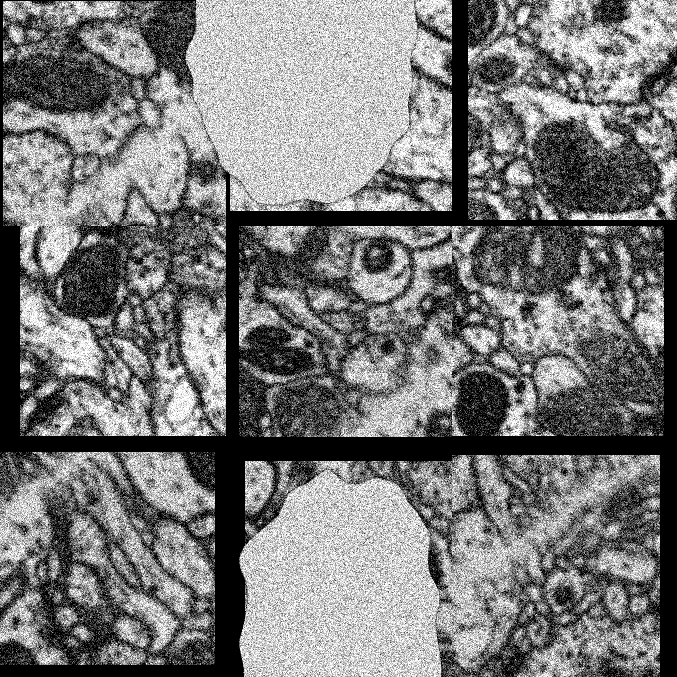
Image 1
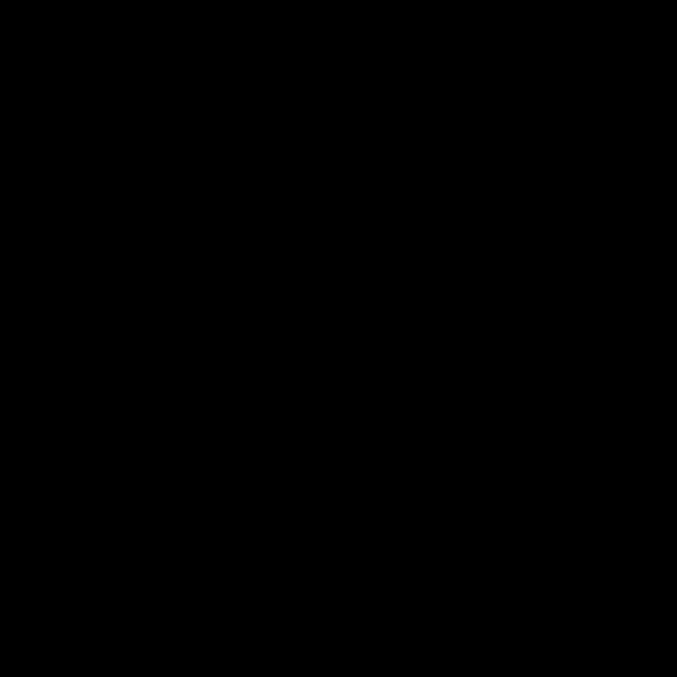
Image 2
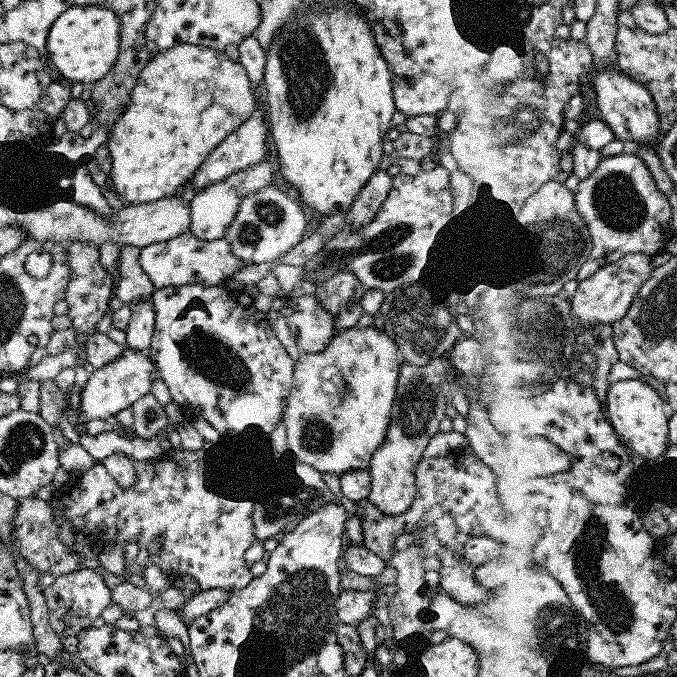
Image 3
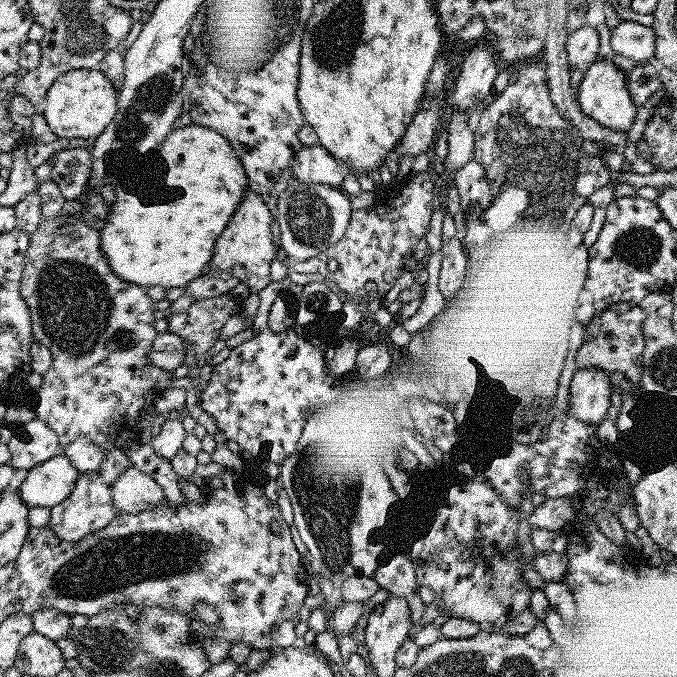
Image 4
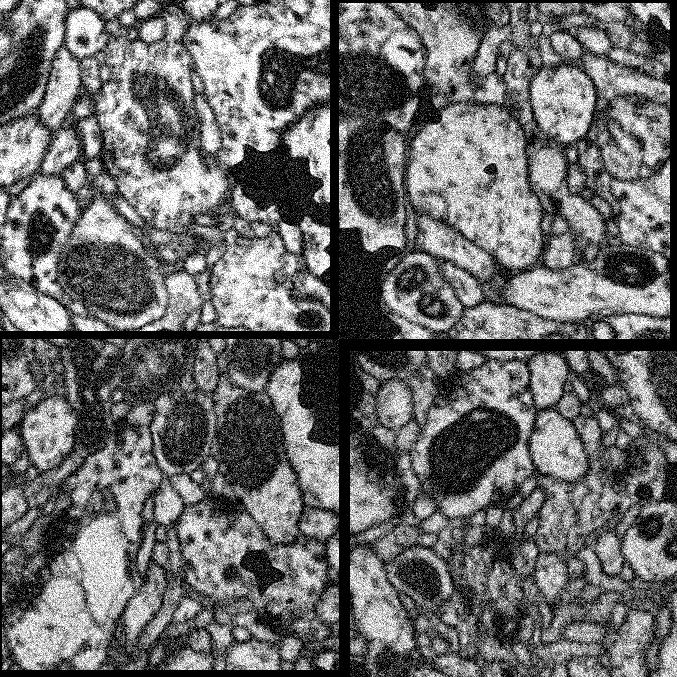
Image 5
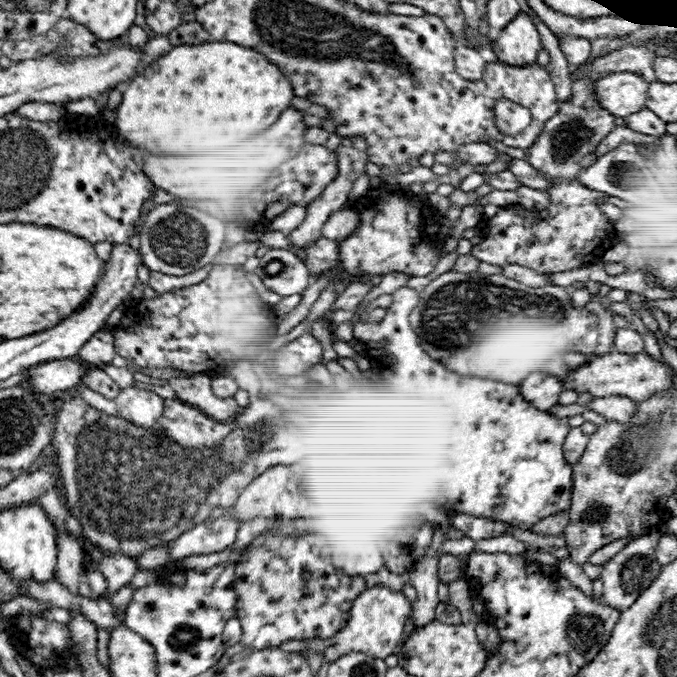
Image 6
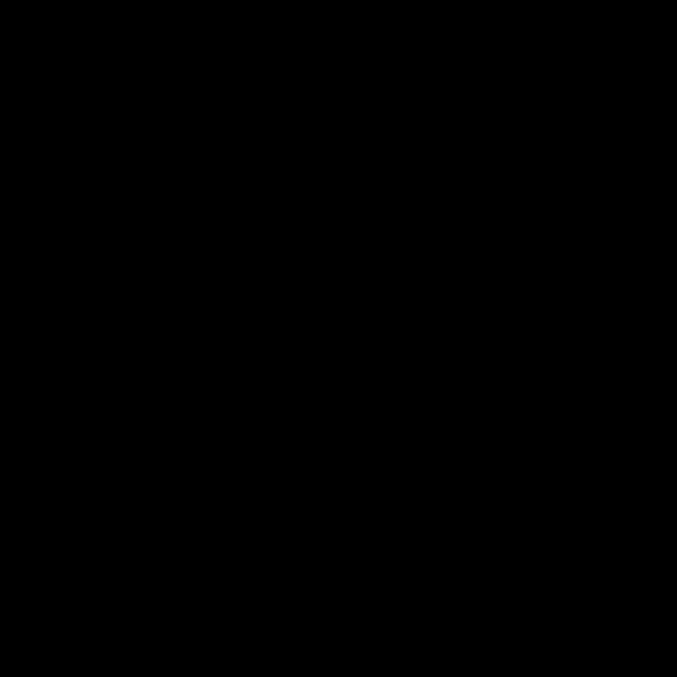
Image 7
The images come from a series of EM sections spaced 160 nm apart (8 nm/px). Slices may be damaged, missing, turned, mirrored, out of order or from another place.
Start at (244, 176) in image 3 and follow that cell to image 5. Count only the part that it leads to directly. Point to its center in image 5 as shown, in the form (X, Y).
(468, 289)

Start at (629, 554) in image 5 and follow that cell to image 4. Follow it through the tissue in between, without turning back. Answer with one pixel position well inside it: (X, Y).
(6, 534)

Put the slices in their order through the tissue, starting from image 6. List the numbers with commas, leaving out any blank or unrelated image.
6, 4, 1, 3, 5

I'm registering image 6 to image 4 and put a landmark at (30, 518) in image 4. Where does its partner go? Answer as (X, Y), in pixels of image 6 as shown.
(538, 57)

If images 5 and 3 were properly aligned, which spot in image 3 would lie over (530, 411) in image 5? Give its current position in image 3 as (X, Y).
(164, 337)

